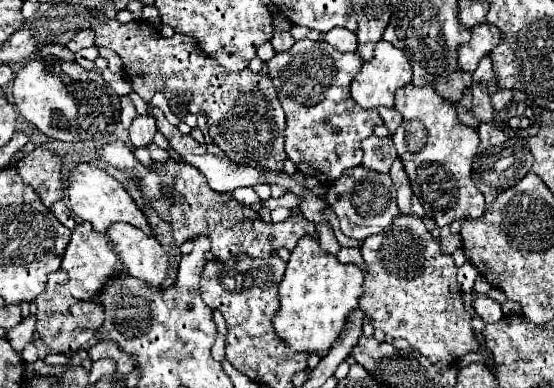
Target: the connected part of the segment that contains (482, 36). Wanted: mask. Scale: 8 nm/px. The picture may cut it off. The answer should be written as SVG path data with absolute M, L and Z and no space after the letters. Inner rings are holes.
M480 23L470 31L472 31L472 39L462 47L458 47L458 65L462 67L462 71L468 71L468 73L472 73L478 61L484 55L488 55L492 47L500 43L500 31L490 23Z

